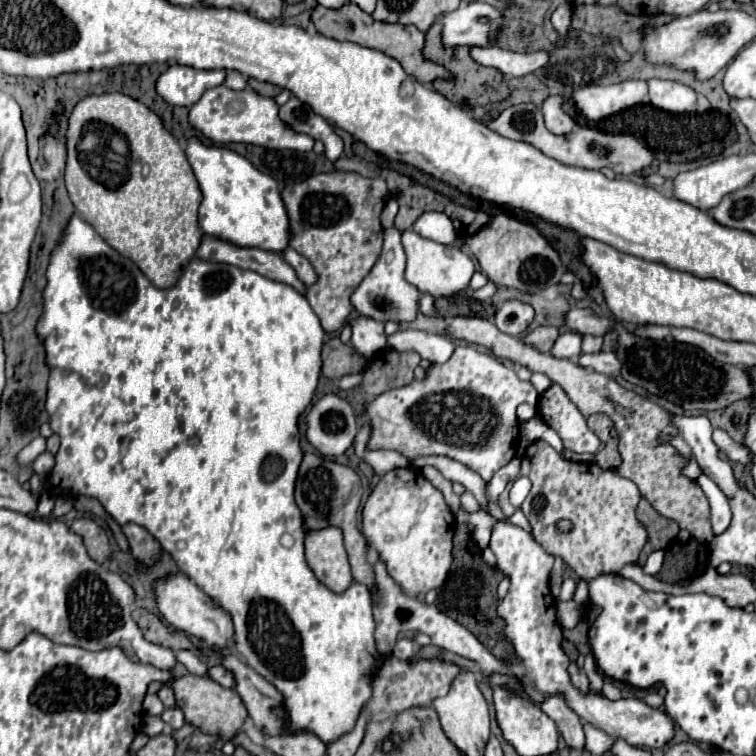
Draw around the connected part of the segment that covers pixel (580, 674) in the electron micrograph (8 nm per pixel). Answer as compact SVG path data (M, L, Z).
M570 663L568 673L570 673L570 681L572 681L572 685L574 685L576 689L580 689L580 691L586 695L586 691L588 691L588 679L586 679L584 671L580 671L576 663Z

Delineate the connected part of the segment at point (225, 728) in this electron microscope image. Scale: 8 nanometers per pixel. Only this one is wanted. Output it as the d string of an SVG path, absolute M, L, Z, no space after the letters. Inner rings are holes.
M186 673L182 677L174 677L172 681L164 683L174 691L178 707L184 711L184 717L188 723L200 727L204 733L214 733L220 735L224 741L236 735L236 731L242 727L246 719L246 707L240 703L240 697L236 695L234 689L226 689L212 681L210 677L198 677L192 673Z

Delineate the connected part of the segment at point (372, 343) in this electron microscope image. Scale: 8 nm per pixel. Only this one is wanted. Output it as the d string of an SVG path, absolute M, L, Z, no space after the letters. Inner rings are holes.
M354 317L350 321L350 327L352 327L350 343L360 355L370 357L386 347L386 335L382 323L376 323L374 319L368 317Z

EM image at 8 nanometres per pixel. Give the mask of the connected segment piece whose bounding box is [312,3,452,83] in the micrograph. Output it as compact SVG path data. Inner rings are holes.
M354 3L344 5L340 11L332 11L332 9L318 5L312 11L312 19L314 19L316 29L326 37L332 37L336 41L350 41L350 43L370 47L370 49L376 49L376 51L382 51L382 53L394 57L404 67L404 71L408 75L416 77L416 81L420 81L420 83L434 83L434 79L452 79L452 75L446 67L424 57L424 33L418 27L400 25L400 23L390 25L390 23L374 21L372 15L360 11L360 7L356 7Z

